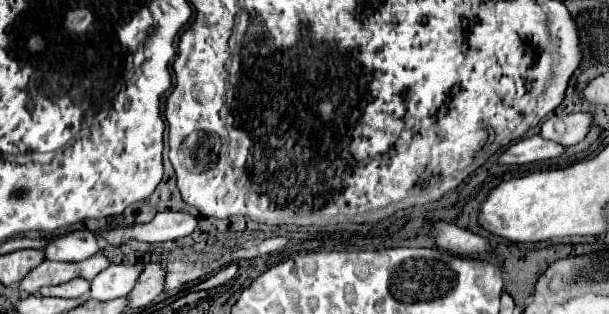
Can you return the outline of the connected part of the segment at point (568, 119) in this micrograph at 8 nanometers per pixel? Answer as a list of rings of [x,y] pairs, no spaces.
[[[588,113],[552,115],[542,123],[540,135],[560,145],[574,145],[586,137],[590,123],[592,123],[592,115]]]

